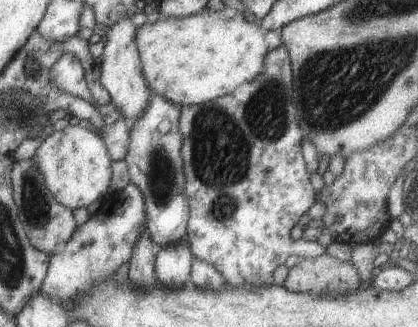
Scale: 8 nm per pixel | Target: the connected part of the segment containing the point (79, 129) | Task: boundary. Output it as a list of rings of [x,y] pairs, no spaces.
[[[76,122],[62,131],[50,134],[33,157],[38,170],[44,176],[46,188],[50,194],[72,211],[88,207],[107,193],[112,180],[112,158],[106,149],[104,140],[96,130],[84,127]]]

